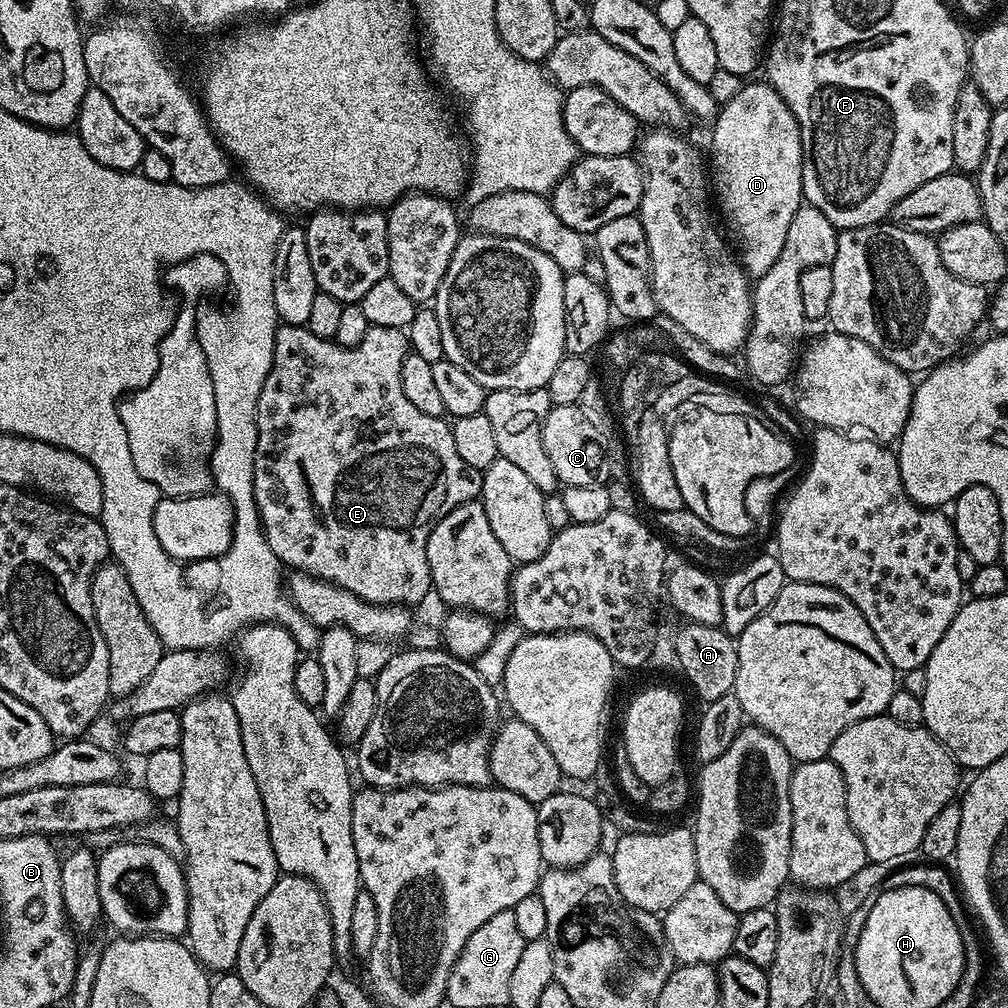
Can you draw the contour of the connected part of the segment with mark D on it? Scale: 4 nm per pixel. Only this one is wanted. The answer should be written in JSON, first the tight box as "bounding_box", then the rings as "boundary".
{"bounding_box":[710,82,804,278],"boundary":[[[761,82],[748,84],[745,88],[738,89],[728,101],[724,100],[710,129],[712,129],[710,172],[714,177],[714,196],[718,201],[718,212],[722,220],[724,215],[723,223],[726,228],[728,223],[727,231],[730,236],[732,231],[734,252],[740,265],[744,267],[749,277],[758,278],[766,274],[766,270],[770,270],[774,262],[778,262],[782,246],[786,243],[786,230],[794,214],[802,206],[804,151],[800,127],[790,106],[786,106],[782,94],[778,94],[778,90],[774,90],[771,84]]]}

